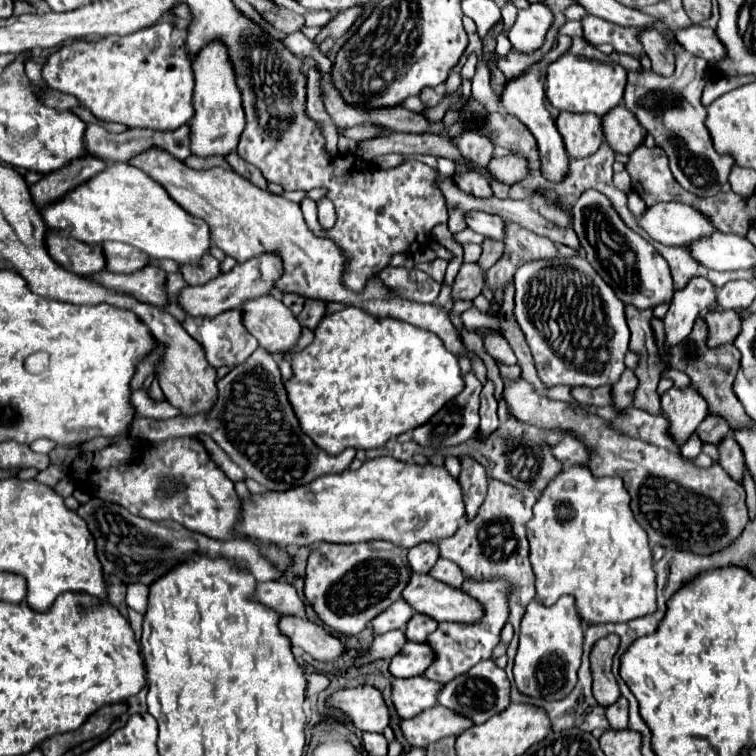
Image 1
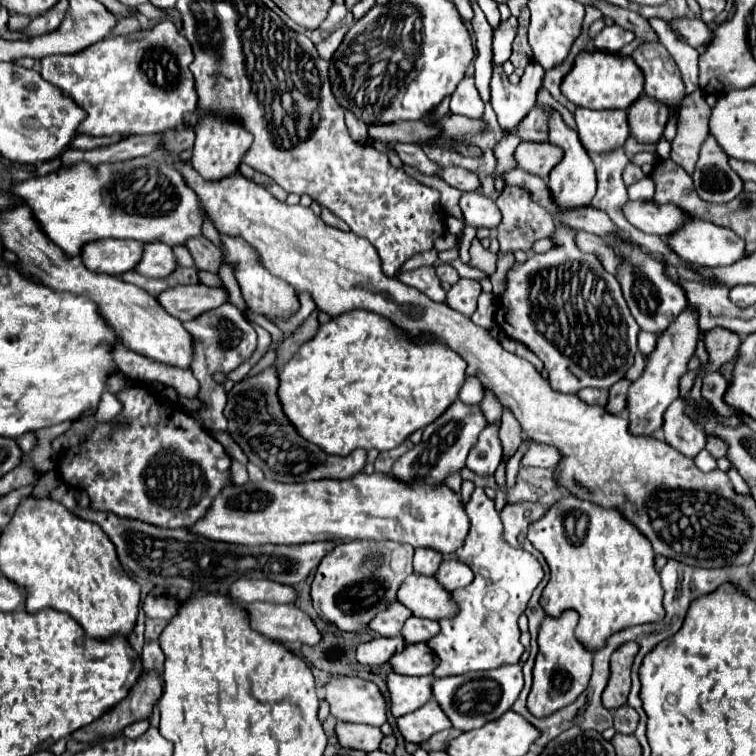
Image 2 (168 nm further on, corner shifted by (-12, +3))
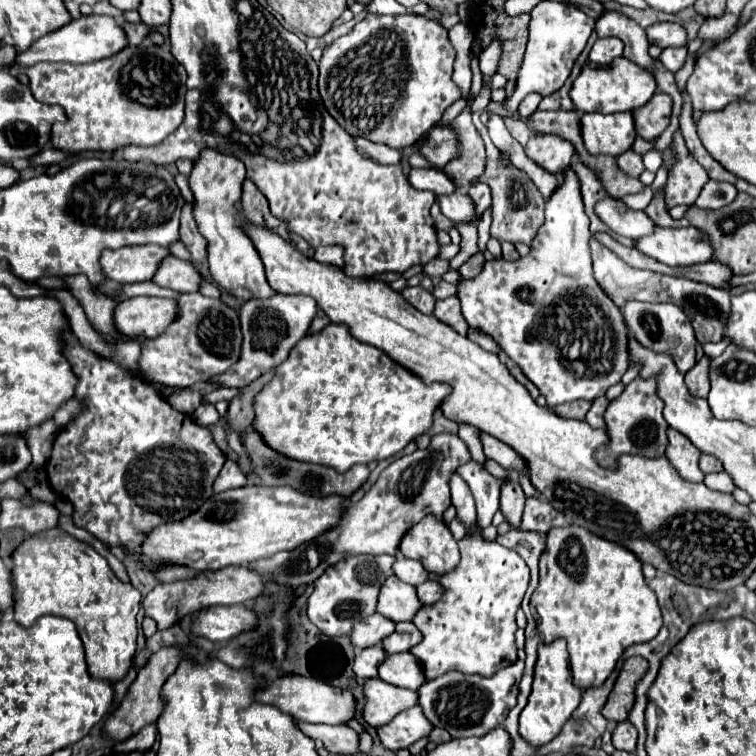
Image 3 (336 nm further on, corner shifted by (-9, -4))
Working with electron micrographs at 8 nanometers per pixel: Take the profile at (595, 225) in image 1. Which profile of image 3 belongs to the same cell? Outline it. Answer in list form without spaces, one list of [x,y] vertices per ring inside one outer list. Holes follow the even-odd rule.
[[[631,300],[623,308],[623,316],[633,336],[637,336],[637,340],[645,344],[649,350],[659,354],[669,354],[683,374],[689,372],[689,368],[693,368],[695,354],[697,354],[695,350],[697,338],[695,338],[691,320],[685,318],[685,312],[681,312],[681,308],[677,308],[675,304],[645,304],[645,302]]]

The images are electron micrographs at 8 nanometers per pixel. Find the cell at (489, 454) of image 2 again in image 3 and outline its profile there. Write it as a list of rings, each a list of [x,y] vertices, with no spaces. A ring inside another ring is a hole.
[[[473,460],[469,464],[463,464],[461,468],[457,468],[457,474],[469,484],[469,488],[475,496],[479,528],[487,528],[491,524],[495,512],[499,510],[499,482],[497,482],[497,478],[489,476],[489,472]]]

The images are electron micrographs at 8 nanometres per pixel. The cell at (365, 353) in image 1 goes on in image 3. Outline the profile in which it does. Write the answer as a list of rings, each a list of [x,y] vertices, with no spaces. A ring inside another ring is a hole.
[[[331,324],[319,334],[305,336],[305,340],[289,352],[289,358],[275,368],[273,378],[253,402],[253,428],[269,448],[285,458],[347,472],[353,464],[369,464],[371,460],[379,462],[395,456],[411,440],[425,434],[433,424],[433,412],[445,398],[445,392],[449,392],[445,384],[427,386],[421,384],[421,380],[413,380],[413,376],[399,364],[393,364],[385,352],[353,340],[349,330],[341,328],[341,324]]]

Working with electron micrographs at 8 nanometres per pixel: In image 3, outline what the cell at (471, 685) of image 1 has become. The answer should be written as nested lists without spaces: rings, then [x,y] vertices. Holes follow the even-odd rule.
[[[515,662],[509,668],[501,668],[489,678],[469,676],[461,672],[445,672],[435,680],[427,680],[419,690],[419,706],[423,708],[429,722],[437,728],[447,730],[453,738],[469,738],[469,736],[485,736],[485,732],[497,728],[507,718],[509,710],[517,704],[519,678],[523,674],[523,662]]]

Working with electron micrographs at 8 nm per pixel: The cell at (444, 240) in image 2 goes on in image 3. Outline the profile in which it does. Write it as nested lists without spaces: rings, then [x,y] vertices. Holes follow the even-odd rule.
[[[477,252],[477,254],[473,254],[473,256],[459,268],[459,274],[461,274],[463,278],[473,278],[473,276],[477,276],[477,274],[483,270],[483,264],[485,264],[485,256],[483,256],[481,252]]]

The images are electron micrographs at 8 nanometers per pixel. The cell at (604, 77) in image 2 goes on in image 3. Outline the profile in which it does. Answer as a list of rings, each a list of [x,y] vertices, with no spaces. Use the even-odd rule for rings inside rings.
[[[621,56],[611,66],[597,66],[587,62],[579,78],[573,82],[573,88],[569,94],[571,94],[571,100],[575,102],[575,108],[581,112],[595,112],[595,110],[627,112],[627,110],[637,110],[645,106],[655,94],[655,90],[657,90],[655,76],[647,68],[641,68],[639,64],[633,64],[631,60],[625,60]]]

